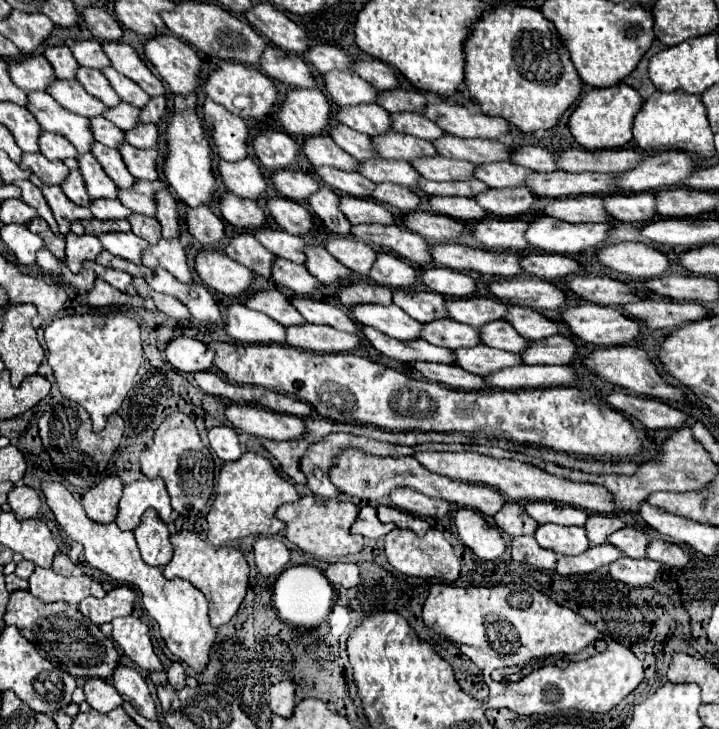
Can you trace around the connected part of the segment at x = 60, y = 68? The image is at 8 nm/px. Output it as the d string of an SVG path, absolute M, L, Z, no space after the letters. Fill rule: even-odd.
M58 46L58 48L46 48L44 52L46 60L52 64L52 68L56 70L56 76L60 80L74 80L76 78L76 58L72 56L68 46Z

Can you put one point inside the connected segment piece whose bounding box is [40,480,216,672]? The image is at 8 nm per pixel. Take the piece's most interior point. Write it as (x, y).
(181, 611)

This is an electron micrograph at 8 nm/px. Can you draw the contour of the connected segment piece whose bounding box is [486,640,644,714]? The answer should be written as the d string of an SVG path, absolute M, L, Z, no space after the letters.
M608 640L604 652L588 658L570 662L566 668L544 666L524 676L518 682L494 682L490 678L488 708L508 708L512 712L554 712L554 710L584 710L584 712L608 712L622 702L644 678L642 662L616 640Z

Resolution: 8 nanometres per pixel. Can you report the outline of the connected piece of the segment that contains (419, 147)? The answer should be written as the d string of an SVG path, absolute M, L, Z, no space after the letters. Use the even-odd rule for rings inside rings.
M390 130L384 136L376 136L372 140L376 144L376 152L380 152L380 156L386 158L386 160L412 162L412 160L418 160L418 158L430 158L430 156L438 154L432 142L412 138L408 134L400 134L400 132L394 132L394 130Z

